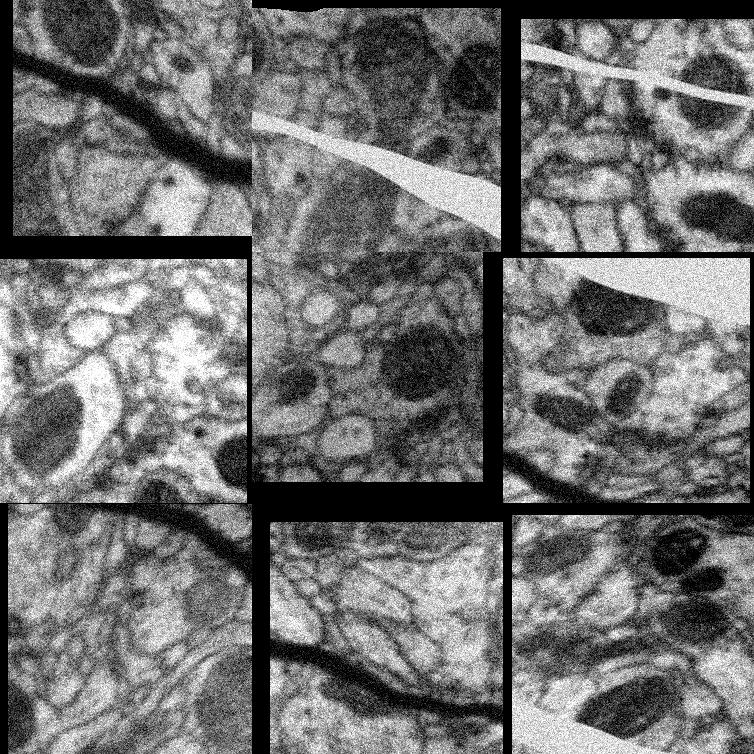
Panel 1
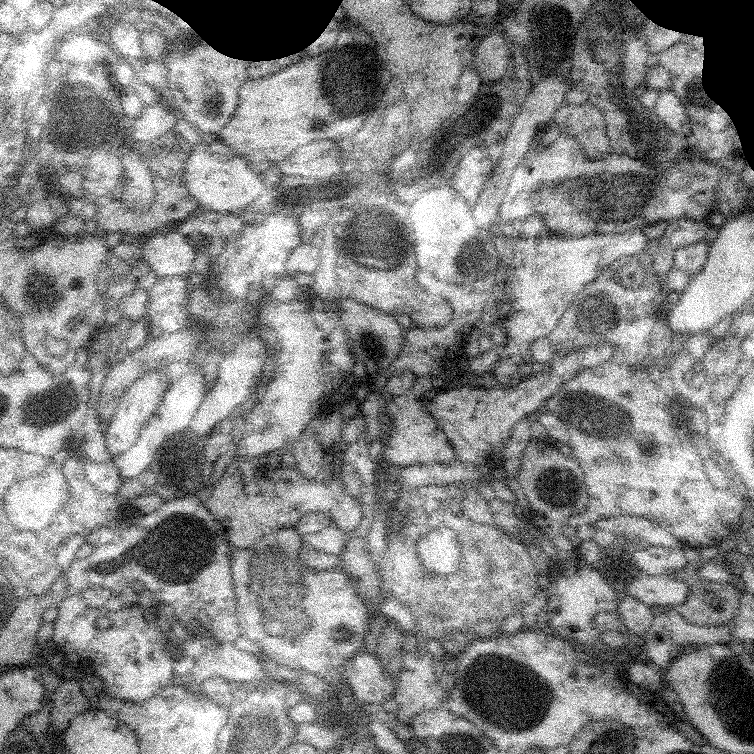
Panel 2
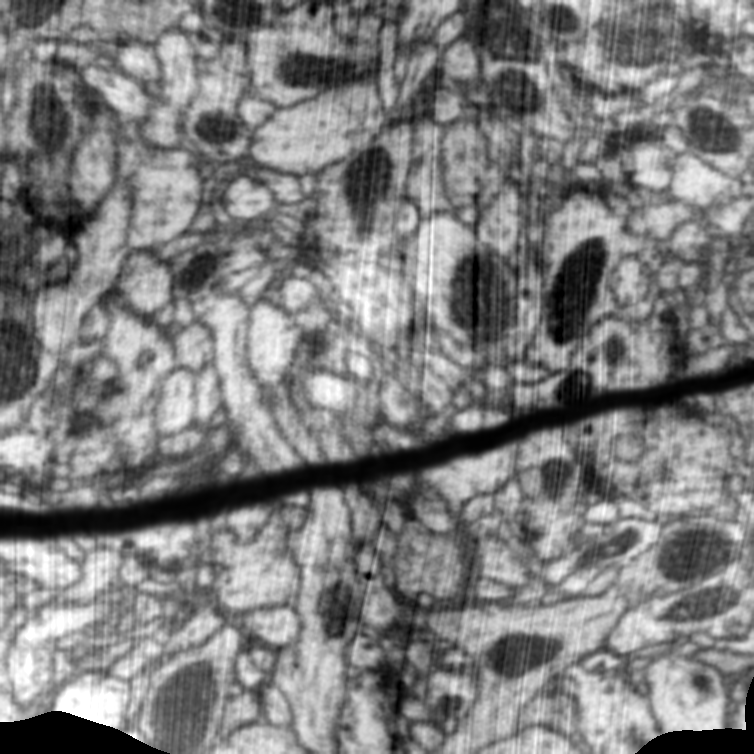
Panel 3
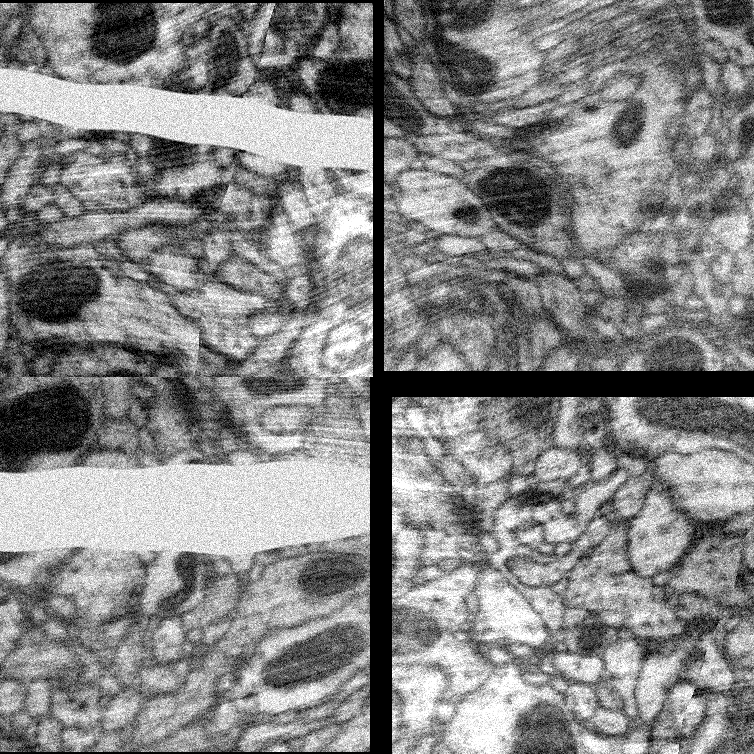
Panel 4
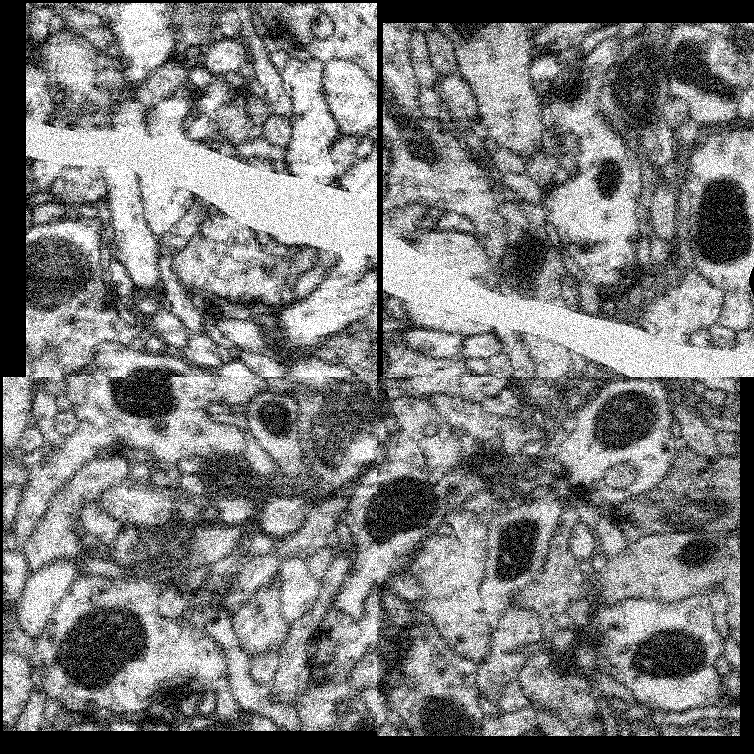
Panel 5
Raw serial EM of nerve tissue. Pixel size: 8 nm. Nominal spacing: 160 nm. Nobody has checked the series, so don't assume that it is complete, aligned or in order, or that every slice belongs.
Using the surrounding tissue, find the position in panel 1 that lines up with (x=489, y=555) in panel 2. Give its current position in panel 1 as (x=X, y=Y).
(x=21, y=560)

